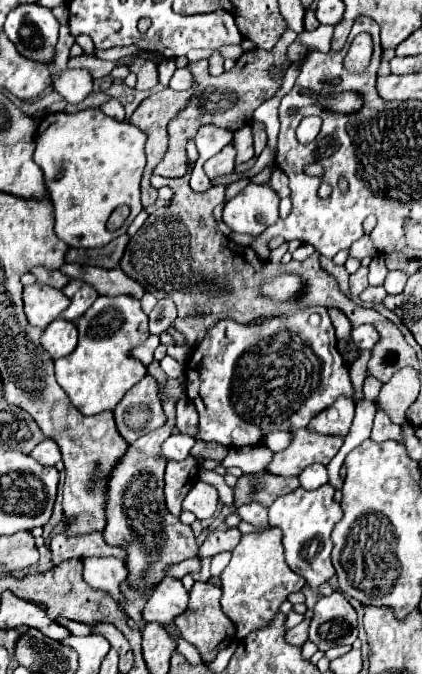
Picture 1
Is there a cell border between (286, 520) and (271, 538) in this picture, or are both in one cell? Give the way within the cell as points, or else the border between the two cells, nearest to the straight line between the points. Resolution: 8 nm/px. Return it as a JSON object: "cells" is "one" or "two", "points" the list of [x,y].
{"cells":"two","points":[[269,527],[277,527],[279,530],[282,530],[286,563],[292,571],[295,571],[306,580],[306,586]]}

